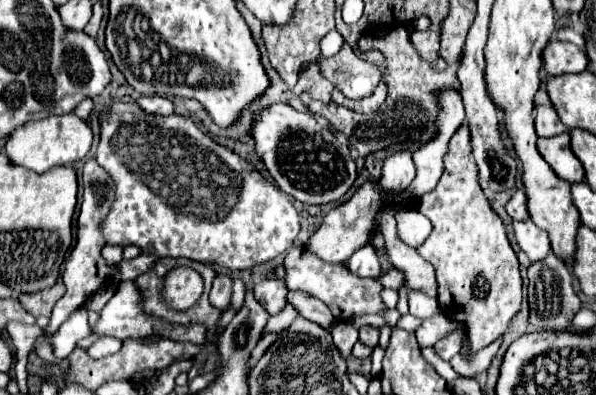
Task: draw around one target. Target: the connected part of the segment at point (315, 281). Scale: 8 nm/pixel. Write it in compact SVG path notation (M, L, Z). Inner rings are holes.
M294 247L284 257L284 269L288 269L286 285L290 291L306 291L324 301L336 321L348 321L354 315L382 315L388 307L384 305L380 291L384 289L378 277L374 279L362 279L352 275L344 265L330 265L318 259L314 253L310 253L306 247Z

